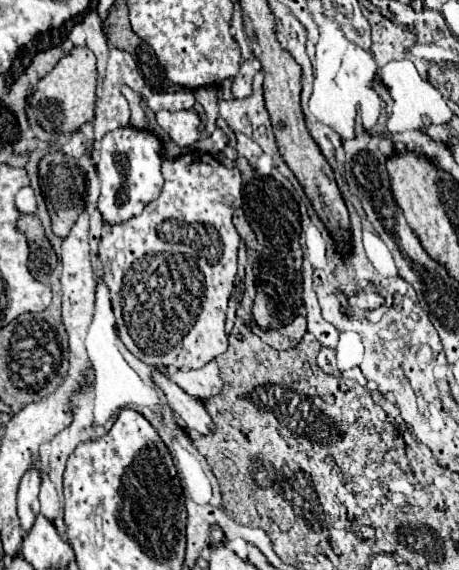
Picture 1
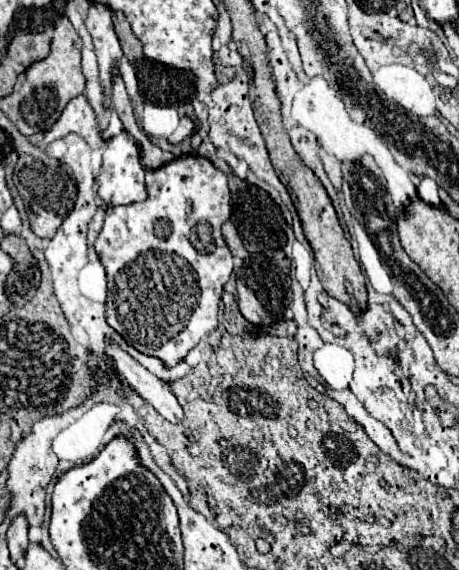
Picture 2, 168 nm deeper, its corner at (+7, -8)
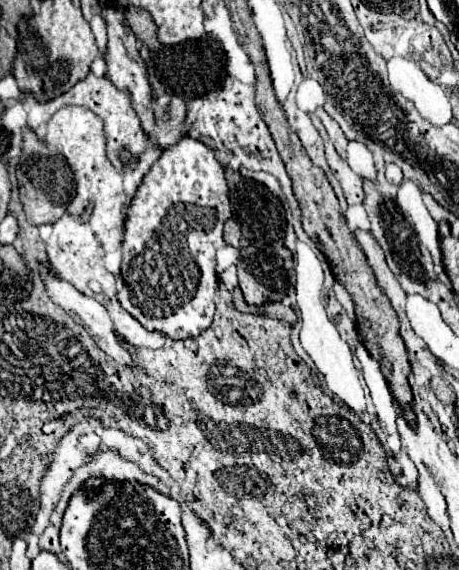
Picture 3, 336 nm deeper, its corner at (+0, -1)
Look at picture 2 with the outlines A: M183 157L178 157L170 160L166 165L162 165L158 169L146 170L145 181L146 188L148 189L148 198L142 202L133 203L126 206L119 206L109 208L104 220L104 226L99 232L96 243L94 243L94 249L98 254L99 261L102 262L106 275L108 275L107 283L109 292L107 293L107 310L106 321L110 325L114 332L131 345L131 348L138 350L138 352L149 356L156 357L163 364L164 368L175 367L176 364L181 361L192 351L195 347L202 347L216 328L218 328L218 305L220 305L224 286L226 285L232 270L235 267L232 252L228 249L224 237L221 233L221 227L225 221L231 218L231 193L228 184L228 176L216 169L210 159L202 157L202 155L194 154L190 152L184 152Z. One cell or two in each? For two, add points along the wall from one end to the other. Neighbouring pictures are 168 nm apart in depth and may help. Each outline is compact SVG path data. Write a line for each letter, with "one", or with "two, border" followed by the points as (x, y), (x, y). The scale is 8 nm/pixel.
A: one

